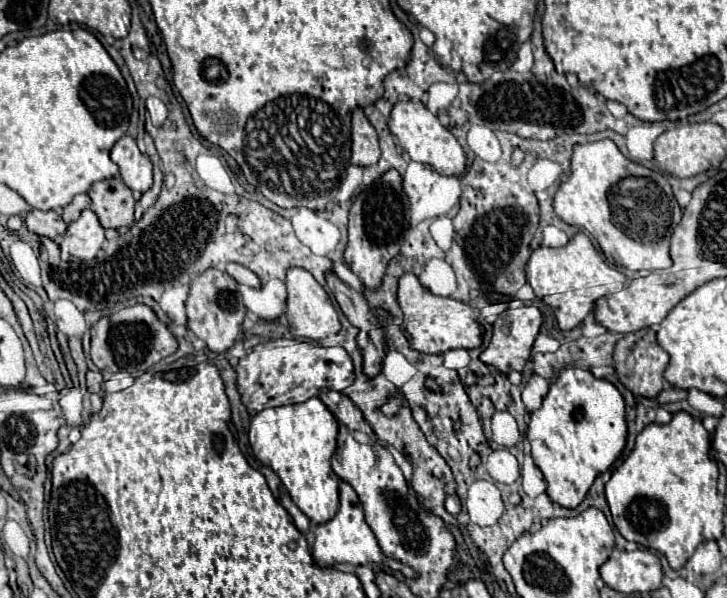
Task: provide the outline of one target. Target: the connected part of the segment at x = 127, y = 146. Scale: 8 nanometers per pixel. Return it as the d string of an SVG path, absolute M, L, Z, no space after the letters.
M123 135L115 143L115 147L111 149L111 161L117 163L121 179L125 181L125 185L131 191L145 193L151 187L151 183L153 183L151 161L147 155L143 155L139 151L139 147L131 135Z

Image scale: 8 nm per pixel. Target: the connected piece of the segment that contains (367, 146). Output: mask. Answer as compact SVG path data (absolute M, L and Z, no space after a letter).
M355 109L353 111L353 153L351 153L351 163L353 165L375 165L379 161L381 149L379 149L379 139L377 133L373 129L373 125L369 123L369 119L365 117L363 109Z

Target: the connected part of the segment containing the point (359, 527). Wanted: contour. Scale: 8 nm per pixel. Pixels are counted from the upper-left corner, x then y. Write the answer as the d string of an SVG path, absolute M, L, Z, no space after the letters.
M341 483L339 487L341 491L341 505L337 515L315 527L315 543L313 543L313 563L317 567L333 567L339 563L357 567L357 565L383 565L393 571L410 571L411 567L391 558L381 555L379 545L375 541L375 535L371 535L371 529L367 527L367 523L363 523L363 509L359 507L359 499L355 499L355 491L351 491L351 487L347 487L347 483Z

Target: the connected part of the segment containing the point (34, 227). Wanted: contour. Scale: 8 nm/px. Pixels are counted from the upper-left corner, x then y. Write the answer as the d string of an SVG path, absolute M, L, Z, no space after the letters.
M33 209L27 215L25 225L31 233L41 235L41 237L49 237L49 239L57 239L67 229L65 221L61 219L61 215L57 211L37 211L37 209Z

